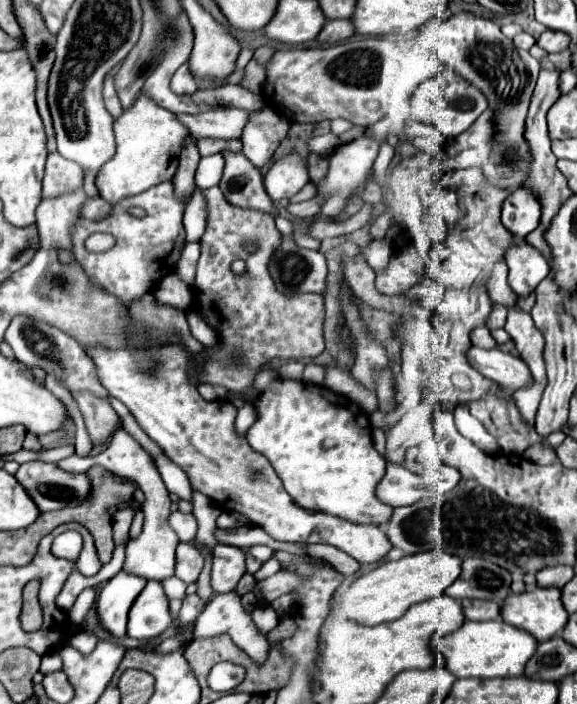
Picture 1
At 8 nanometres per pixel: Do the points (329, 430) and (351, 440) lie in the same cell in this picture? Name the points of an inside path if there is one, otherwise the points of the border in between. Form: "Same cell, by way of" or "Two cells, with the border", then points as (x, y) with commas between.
Same cell, by way of (341, 434)

